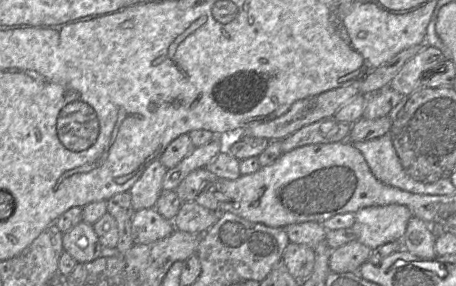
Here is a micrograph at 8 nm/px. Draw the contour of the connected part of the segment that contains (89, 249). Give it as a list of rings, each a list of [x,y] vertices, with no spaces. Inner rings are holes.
[[[81,221],[63,233],[63,249],[77,262],[90,262],[101,256],[101,245],[93,230],[93,224]]]

